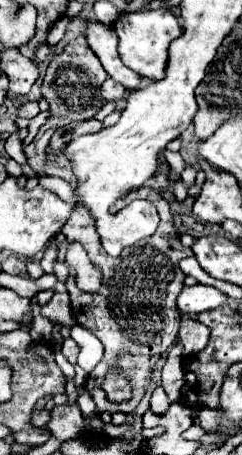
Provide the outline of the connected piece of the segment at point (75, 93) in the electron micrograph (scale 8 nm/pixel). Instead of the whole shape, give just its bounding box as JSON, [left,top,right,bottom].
[25,35,107,171]

